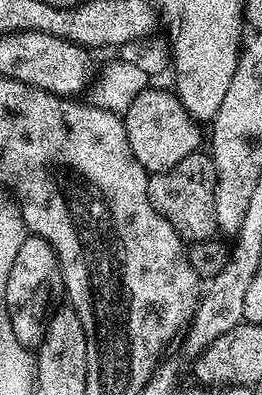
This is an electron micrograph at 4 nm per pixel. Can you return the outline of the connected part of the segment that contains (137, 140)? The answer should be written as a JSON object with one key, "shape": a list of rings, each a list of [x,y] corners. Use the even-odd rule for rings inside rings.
{"shape":[[[154,85],[147,86],[128,105],[124,112],[124,122],[128,133],[128,145],[132,145],[132,153],[136,161],[147,173],[155,171],[167,171],[172,165],[180,165],[184,157],[199,150],[204,135],[198,132],[199,124],[184,109],[184,105],[178,99],[173,90],[161,91]]]}

